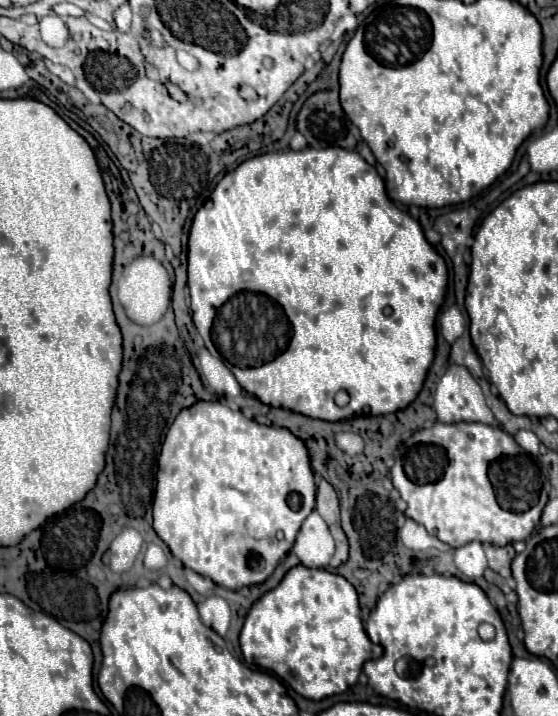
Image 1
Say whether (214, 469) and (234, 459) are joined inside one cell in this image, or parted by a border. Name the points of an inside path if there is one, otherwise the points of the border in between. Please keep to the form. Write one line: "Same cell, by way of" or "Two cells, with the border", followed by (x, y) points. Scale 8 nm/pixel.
Same cell, by way of (223, 461)

